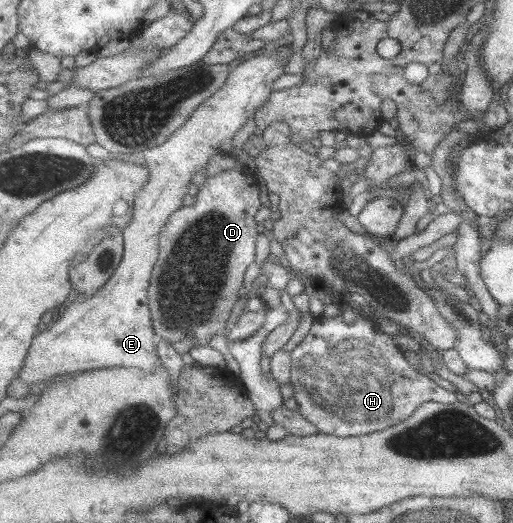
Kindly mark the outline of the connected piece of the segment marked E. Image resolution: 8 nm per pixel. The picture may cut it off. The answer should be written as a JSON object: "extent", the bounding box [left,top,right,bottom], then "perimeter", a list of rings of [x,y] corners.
{"extent":[21,50,292,384],"perimeter":[[[273,50],[270,53],[265,51],[257,52],[250,59],[236,66],[231,77],[226,82],[226,86],[210,100],[204,102],[192,118],[188,120],[188,125],[176,132],[168,142],[156,148],[150,148],[144,152],[146,164],[152,170],[152,177],[148,181],[148,186],[138,193],[136,203],[136,214],[130,226],[125,230],[125,241],[127,250],[122,265],[116,271],[114,277],[108,282],[104,289],[93,298],[82,299],[75,297],[68,307],[68,312],[62,314],[62,318],[56,320],[35,338],[31,353],[28,356],[27,364],[21,374],[21,379],[26,383],[40,384],[48,380],[54,380],[59,375],[73,373],[84,373],[84,370],[98,370],[98,368],[140,368],[145,372],[155,372],[156,368],[164,366],[158,354],[158,332],[155,328],[155,320],[151,310],[151,284],[156,265],[162,256],[162,233],[164,227],[171,221],[171,216],[184,207],[184,198],[195,191],[192,182],[194,174],[202,174],[208,169],[208,164],[212,156],[216,153],[225,154],[223,151],[224,141],[233,139],[236,132],[240,132],[252,117],[256,117],[258,109],[264,107],[274,93],[274,84],[280,76],[288,73],[288,66],[292,58],[278,58],[279,51]]]}

